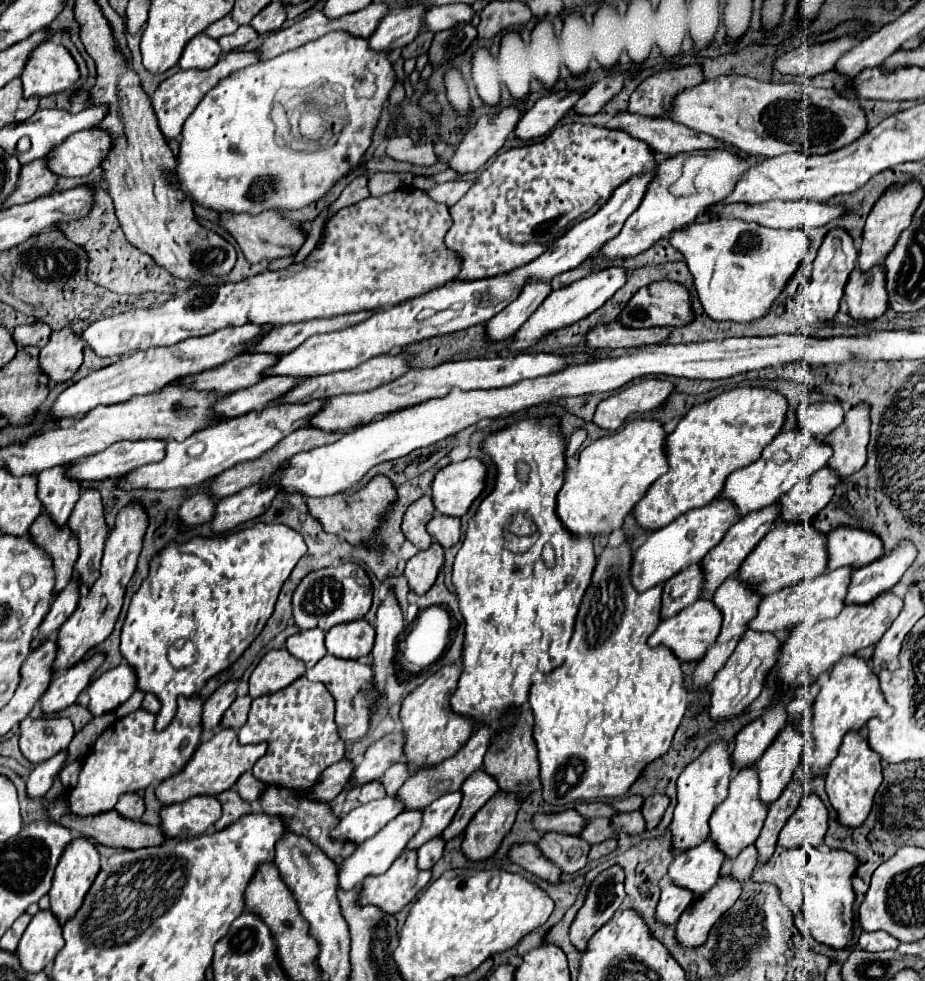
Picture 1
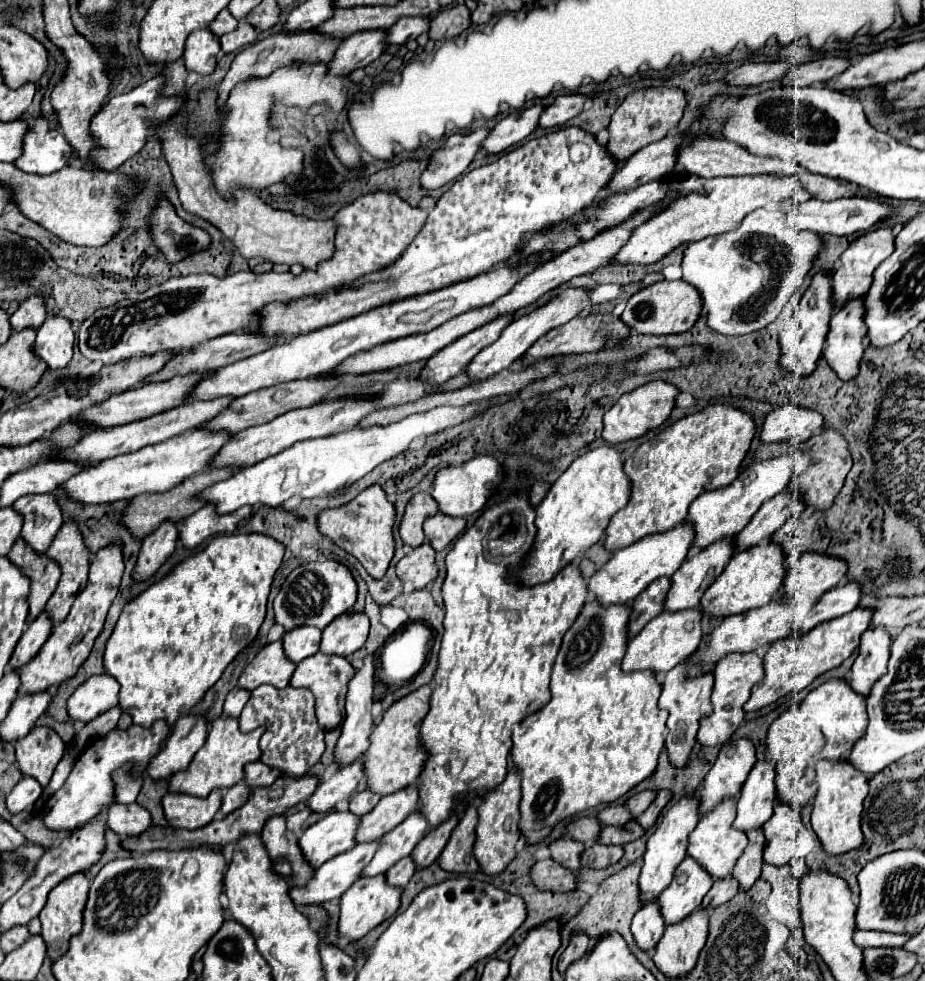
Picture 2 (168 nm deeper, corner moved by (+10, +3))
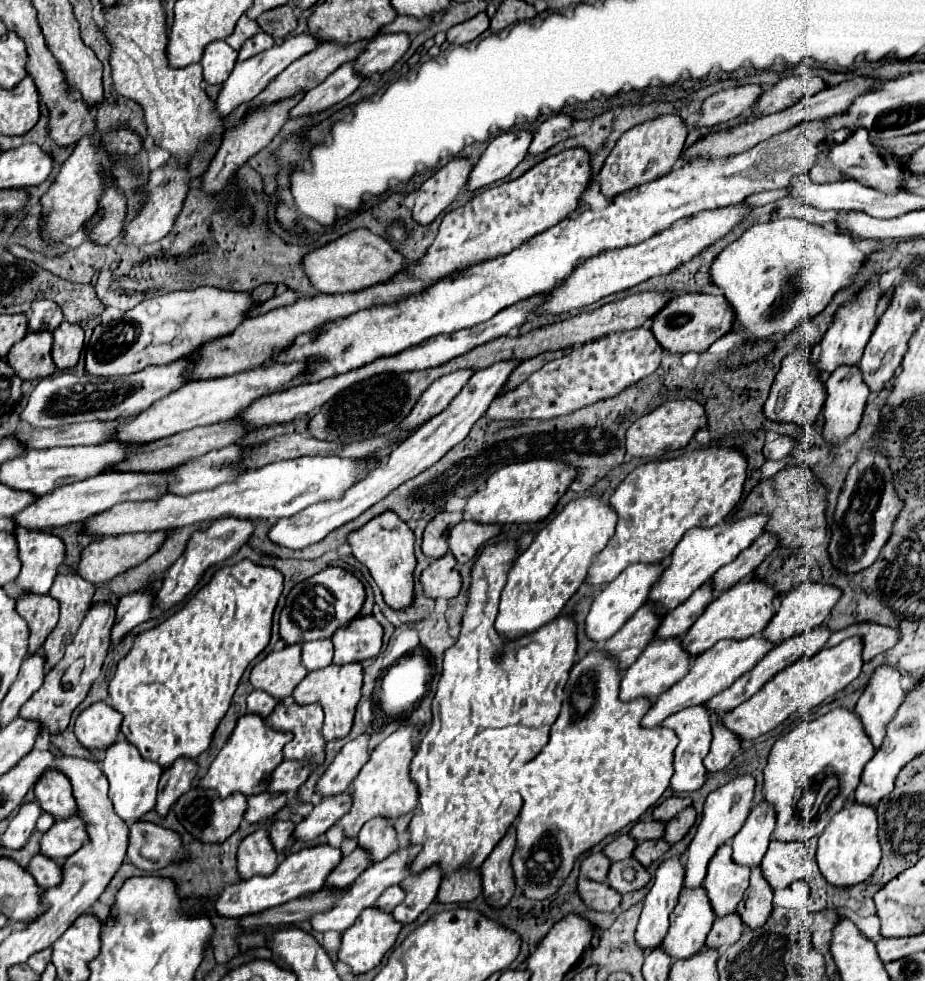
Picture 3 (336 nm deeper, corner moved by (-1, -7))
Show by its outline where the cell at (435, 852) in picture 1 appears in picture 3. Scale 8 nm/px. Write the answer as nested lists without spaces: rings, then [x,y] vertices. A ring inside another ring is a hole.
[[[396,884],[394,888],[388,888],[388,890],[376,900],[376,906],[382,908],[384,912],[392,912],[402,900],[404,900],[404,888],[402,888],[400,884]]]

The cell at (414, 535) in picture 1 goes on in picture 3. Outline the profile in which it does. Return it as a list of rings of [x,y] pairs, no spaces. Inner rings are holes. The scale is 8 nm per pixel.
[[[440,512],[424,528],[422,552],[426,558],[440,558],[448,552],[448,528],[462,520],[462,512]]]

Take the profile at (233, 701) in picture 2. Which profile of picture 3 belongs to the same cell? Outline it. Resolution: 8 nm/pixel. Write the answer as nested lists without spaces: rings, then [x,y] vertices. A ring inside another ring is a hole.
[[[254,690],[254,692],[248,696],[248,712],[250,712],[250,714],[258,714],[258,716],[262,716],[262,718],[266,718],[266,716],[274,710],[276,704],[278,704],[278,700],[272,698],[272,696],[268,696],[268,694],[262,692],[262,690]]]

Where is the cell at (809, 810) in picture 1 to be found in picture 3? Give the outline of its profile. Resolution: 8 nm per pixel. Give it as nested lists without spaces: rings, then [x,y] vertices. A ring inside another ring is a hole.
[[[770,840],[770,848],[762,860],[762,870],[774,890],[808,878],[812,874],[812,858],[806,842],[794,840],[780,844],[780,840]]]

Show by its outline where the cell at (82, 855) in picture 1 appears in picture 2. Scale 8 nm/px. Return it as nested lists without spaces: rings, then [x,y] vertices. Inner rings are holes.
[[[79,874],[73,878],[67,878],[65,882],[61,882],[61,886],[57,886],[57,890],[53,890],[53,894],[49,894],[49,906],[45,906],[45,910],[41,912],[41,938],[45,940],[47,946],[47,956],[55,962],[57,958],[61,958],[67,950],[69,950],[69,938],[81,932],[83,926],[83,908],[87,902],[87,892],[89,892],[89,880]]]

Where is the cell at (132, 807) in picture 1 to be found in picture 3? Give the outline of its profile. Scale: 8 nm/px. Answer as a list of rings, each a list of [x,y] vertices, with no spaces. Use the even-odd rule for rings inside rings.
[[[154,822],[130,824],[128,860],[142,870],[158,870],[172,860],[182,860],[184,850],[180,836],[174,830],[158,826]]]

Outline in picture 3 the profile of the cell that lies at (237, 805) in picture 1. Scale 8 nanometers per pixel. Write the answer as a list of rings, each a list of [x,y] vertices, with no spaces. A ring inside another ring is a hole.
[[[262,792],[256,796],[248,796],[248,810],[246,810],[244,818],[252,824],[262,822],[266,818],[272,818],[284,804],[286,804],[286,794]]]

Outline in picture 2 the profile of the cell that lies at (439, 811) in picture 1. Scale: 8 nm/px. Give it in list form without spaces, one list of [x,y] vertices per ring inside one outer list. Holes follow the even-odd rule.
[[[421,812],[409,814],[409,818],[401,822],[401,826],[395,826],[389,834],[381,836],[379,848],[373,860],[361,872],[361,878],[373,878],[387,872],[395,862],[413,852],[413,848],[421,842],[425,832],[427,832],[427,822],[423,814]]]

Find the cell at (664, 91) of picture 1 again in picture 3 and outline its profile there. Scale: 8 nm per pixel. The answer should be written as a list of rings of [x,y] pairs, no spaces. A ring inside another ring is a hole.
[[[662,114],[662,116],[656,116],[654,120],[636,124],[630,130],[626,130],[600,170],[602,194],[606,194],[608,198],[614,198],[620,192],[626,192],[630,188],[636,188],[644,182],[650,182],[650,180],[656,180],[658,176],[668,174],[676,164],[676,160],[680,158],[686,136],[688,136],[688,128],[678,114]]]

